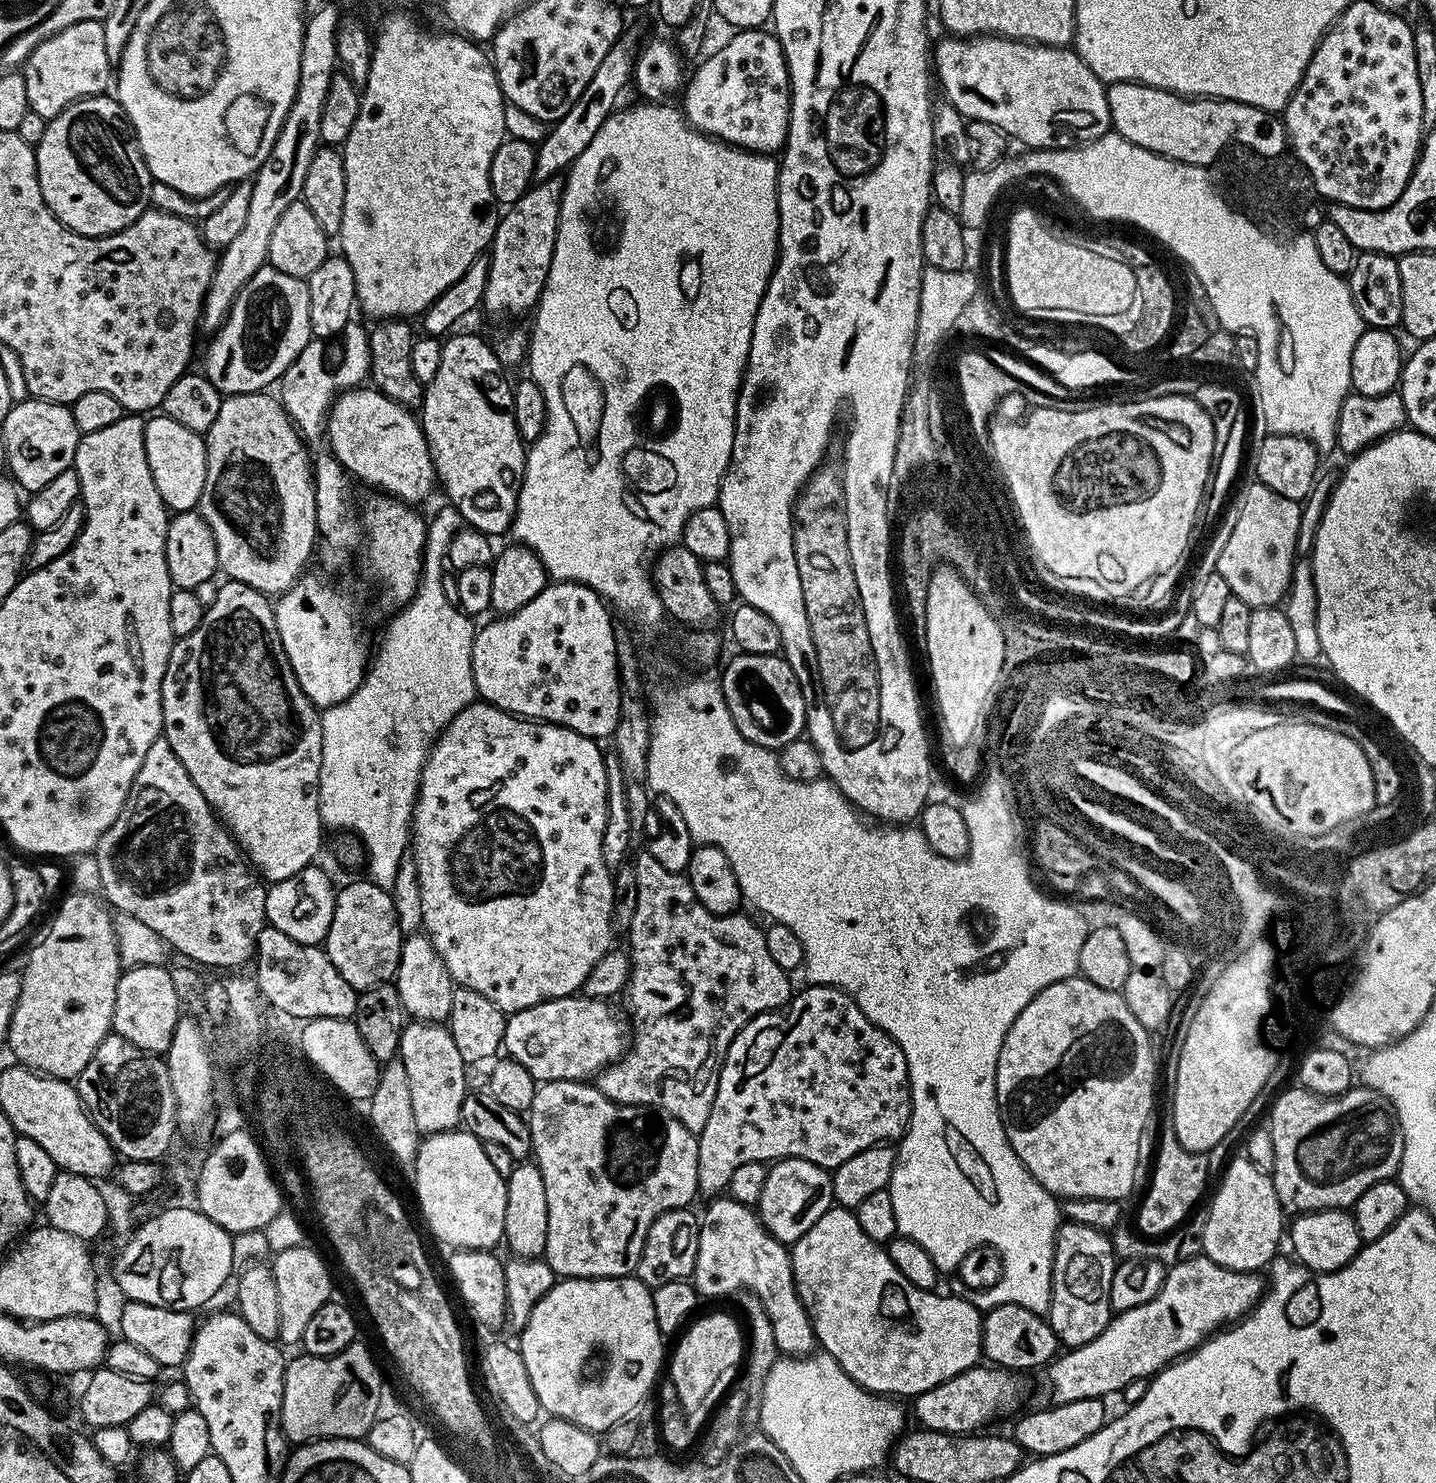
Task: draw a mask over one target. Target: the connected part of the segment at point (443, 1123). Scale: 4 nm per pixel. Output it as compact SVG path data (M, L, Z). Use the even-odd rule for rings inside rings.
M405 1023L404 1033L400 1039L398 1058L406 1066L406 1074L410 1078L410 1106L414 1108L414 1122L417 1130L421 1134L453 1131L460 1124L462 1102L469 1088L468 1080L464 1077L466 1062L462 1058L462 1054L458 1054L458 1046L454 1046L452 1033L448 1031L443 1023Z

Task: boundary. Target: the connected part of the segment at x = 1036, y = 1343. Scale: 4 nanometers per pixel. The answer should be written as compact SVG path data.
M1006 1304L995 1305L989 1312L985 1311L980 1325L980 1342L982 1352L988 1356L997 1368L1024 1370L1020 1368L1040 1368L1052 1363L1061 1351L1060 1339L1041 1313L1026 1310L1026 1306Z

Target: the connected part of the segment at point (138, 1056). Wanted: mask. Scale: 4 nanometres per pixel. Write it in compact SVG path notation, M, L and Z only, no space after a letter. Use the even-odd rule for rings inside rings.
M109 1034L99 1046L96 1047L94 1058L86 1062L86 1070L77 1076L74 1087L80 1094L80 1100L92 1116L92 1120L108 1136L109 1142L124 1160L136 1160L136 1138L148 1136L160 1118L160 1110L164 1104L164 1096L170 1090L170 1070L167 1059L159 1055L143 1052L126 1038Z

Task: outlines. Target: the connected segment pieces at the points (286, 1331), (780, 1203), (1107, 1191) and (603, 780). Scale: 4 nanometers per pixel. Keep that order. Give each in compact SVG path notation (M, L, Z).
M309 1246L287 1248L275 1253L270 1260L274 1274L274 1286L278 1286L278 1318L280 1319L279 1343L299 1345L304 1338L310 1318L318 1314L323 1304L329 1303L332 1292L332 1276L324 1260Z
M787 1156L785 1160L777 1160L768 1168L766 1182L762 1182L758 1215L764 1229L775 1240L791 1246L833 1206L832 1177L829 1169L814 1162L806 1162L802 1158Z
M1079 974L1046 986L1046 990L1039 992L1030 1006L1026 1006L1026 1010L1018 1014L1014 1026L1010 1026L1002 1042L996 1067L996 1101L1000 1107L1000 1121L1006 1130L1010 1146L1018 1154L1026 1170L1053 1196L1070 1200L1106 1198L1123 1201L1124 1196L1131 1194L1132 1187L1136 1184L1136 1167L1140 1164L1140 1139L1144 1136L1144 1127L1152 1112L1152 1095L1156 1092L1156 1056L1152 1053L1148 1036L1149 1029L1144 1028L1142 1022L1134 1018L1134 1014L1130 1014L1130 1006L1126 1006L1120 992L1102 990L1102 986L1094 986L1094 982L1085 980Z
M474 702L466 706L456 715L449 724L447 724L436 737L435 744L432 745L432 751L428 753L428 761L424 763L424 768L420 771L420 789L416 793L416 804L412 807L412 821L410 823L410 849L417 862L417 878L421 888L423 931L429 940L432 941L434 950L442 958L448 973L452 975L453 981L461 988L478 990L482 998L490 998L505 1013L511 1014L534 1006L543 1000L553 1000L563 996L571 996L579 993L587 976L594 968L595 964L608 953L613 947L612 936L614 937L613 927L613 908L615 906L615 886L613 884L613 873L605 866L602 858L602 834L606 830L606 818L608 817L608 779L606 778L605 753L600 752L600 748L595 739L590 736L583 736L569 728L563 728L557 724L545 724L538 720L525 720L523 716L511 716L509 712L504 712L500 708L495 708L493 704L483 702Z

